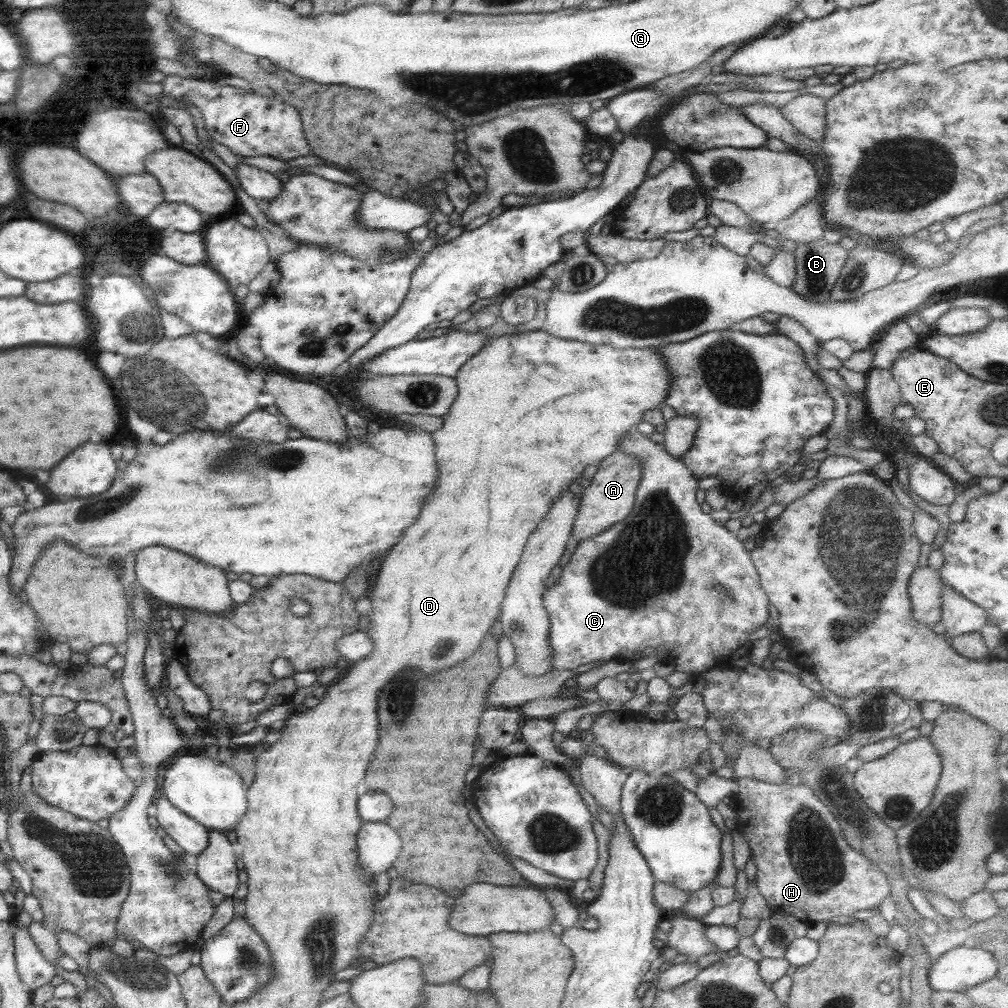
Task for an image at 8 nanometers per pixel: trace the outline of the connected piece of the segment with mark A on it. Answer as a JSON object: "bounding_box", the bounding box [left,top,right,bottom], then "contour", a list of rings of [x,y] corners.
{"bounding_box":[570,449,641,542],"contour":[[[618,449],[613,454],[609,454],[609,457],[603,458],[597,465],[597,472],[590,479],[591,484],[580,492],[577,515],[574,517],[570,530],[571,536],[580,542],[580,540],[591,538],[625,519],[632,510],[634,494],[640,478],[641,465],[635,457],[629,457]]]}

